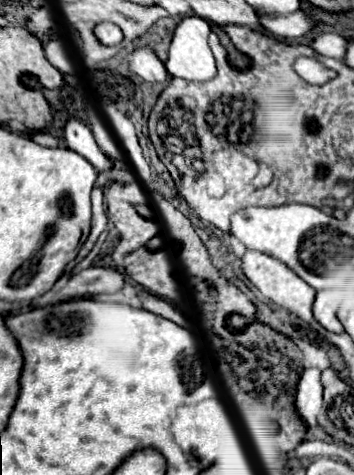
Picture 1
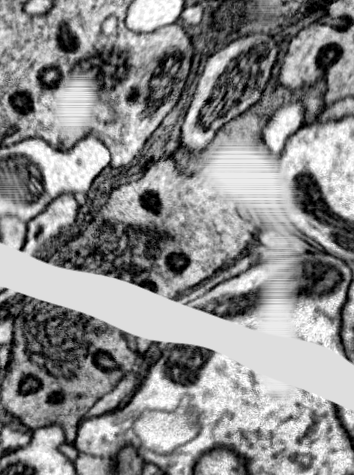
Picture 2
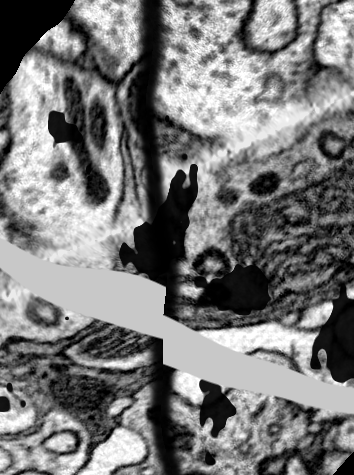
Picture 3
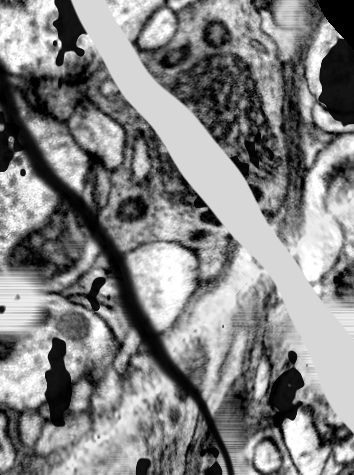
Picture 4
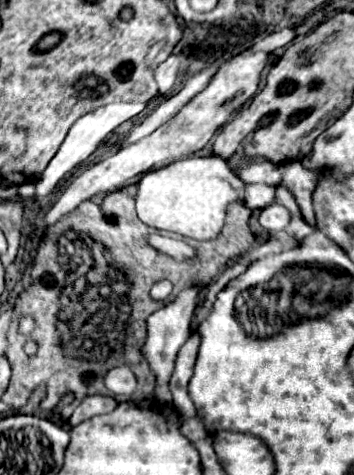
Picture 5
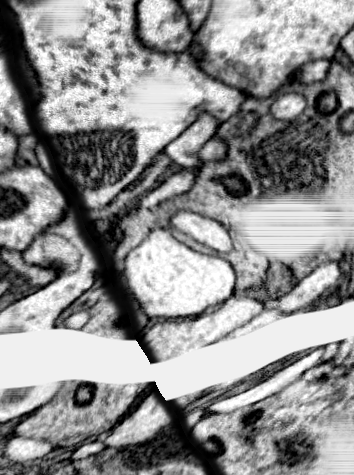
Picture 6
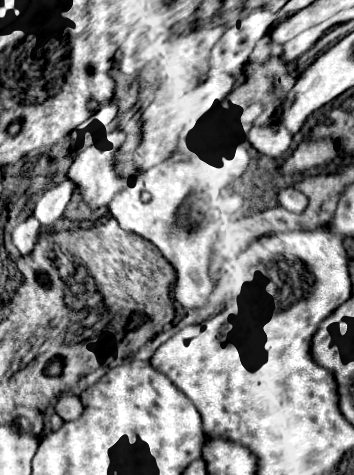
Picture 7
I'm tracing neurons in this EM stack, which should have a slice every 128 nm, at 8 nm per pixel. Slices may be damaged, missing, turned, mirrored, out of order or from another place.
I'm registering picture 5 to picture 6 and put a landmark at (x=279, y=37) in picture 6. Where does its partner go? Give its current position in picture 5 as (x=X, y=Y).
(x=120, y=440)

